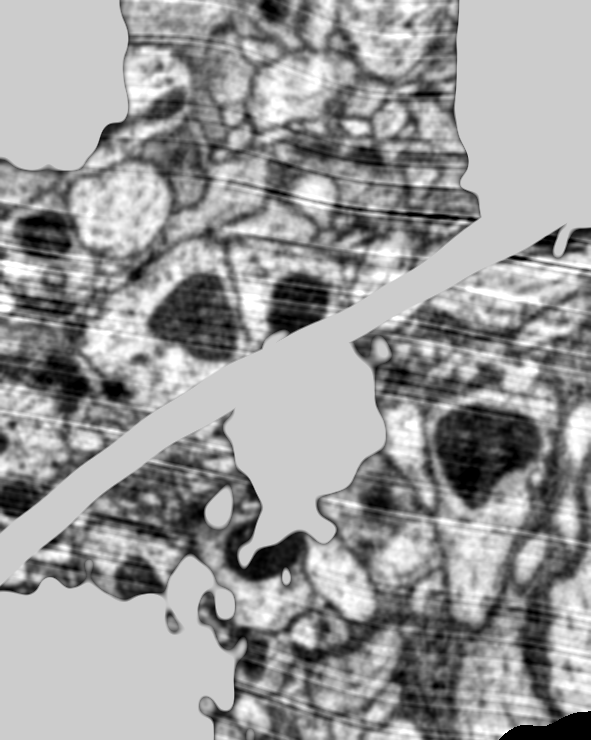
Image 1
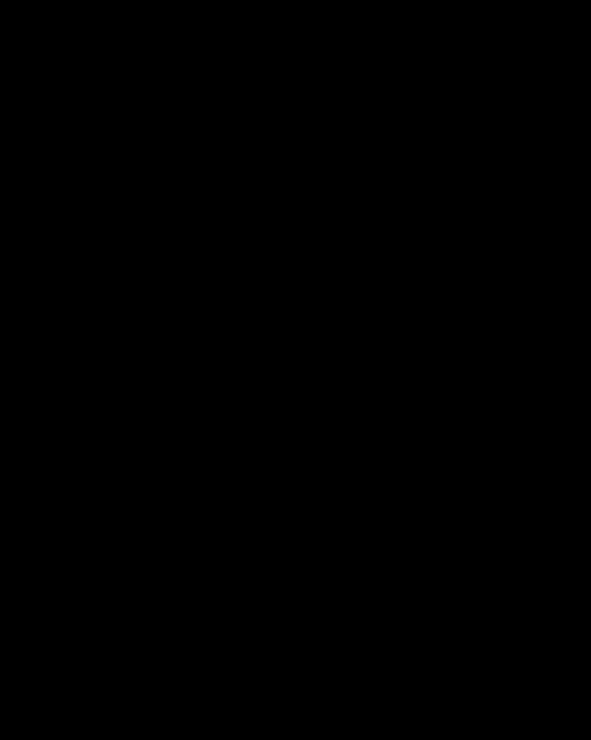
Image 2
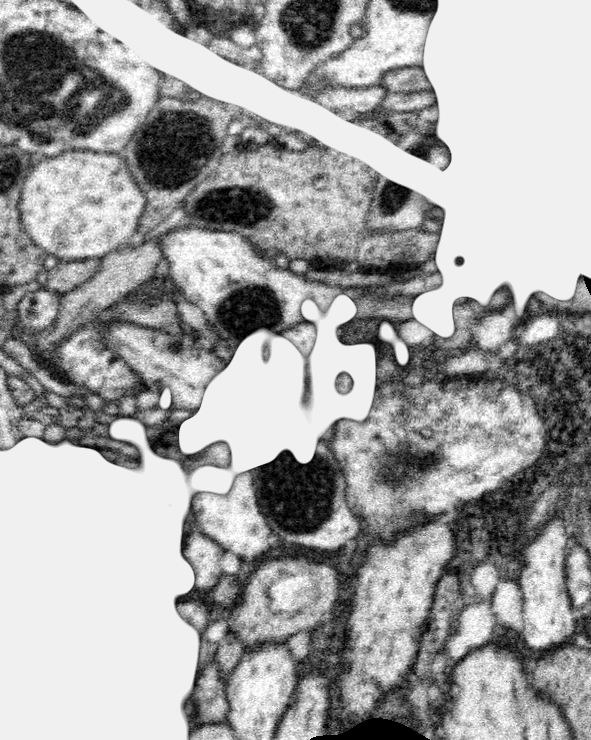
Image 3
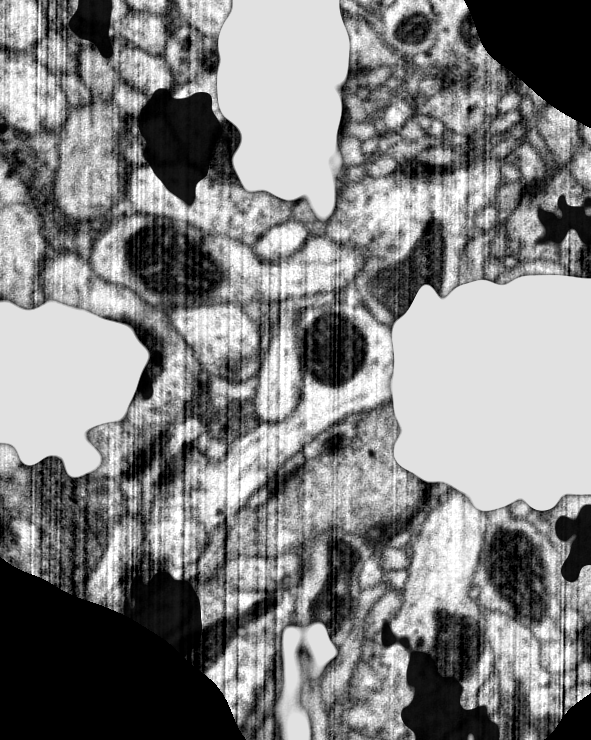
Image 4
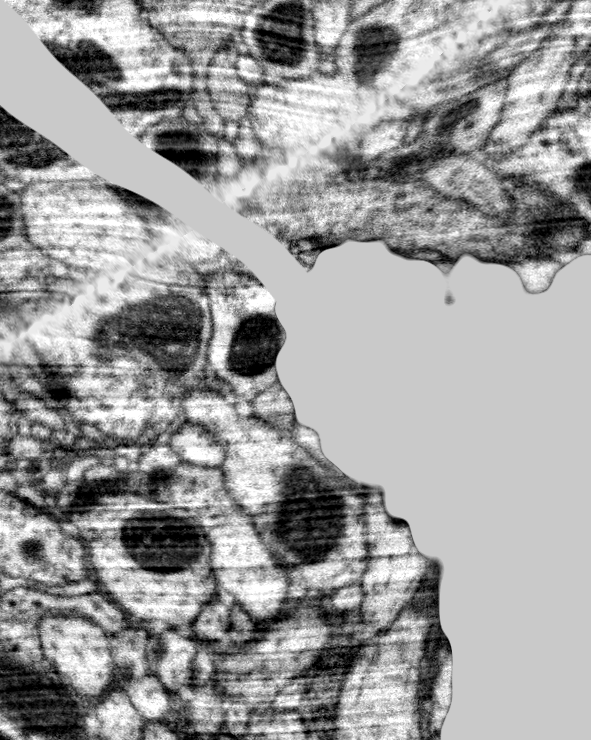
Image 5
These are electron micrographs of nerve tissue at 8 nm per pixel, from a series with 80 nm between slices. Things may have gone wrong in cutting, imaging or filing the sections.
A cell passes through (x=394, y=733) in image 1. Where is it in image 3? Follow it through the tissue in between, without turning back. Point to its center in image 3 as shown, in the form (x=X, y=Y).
(x=260, y=688)

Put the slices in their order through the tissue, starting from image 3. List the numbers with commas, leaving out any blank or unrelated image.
3, 4, 5, 1

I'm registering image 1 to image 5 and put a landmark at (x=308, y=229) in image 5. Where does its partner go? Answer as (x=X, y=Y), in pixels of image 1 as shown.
(x=333, y=215)

